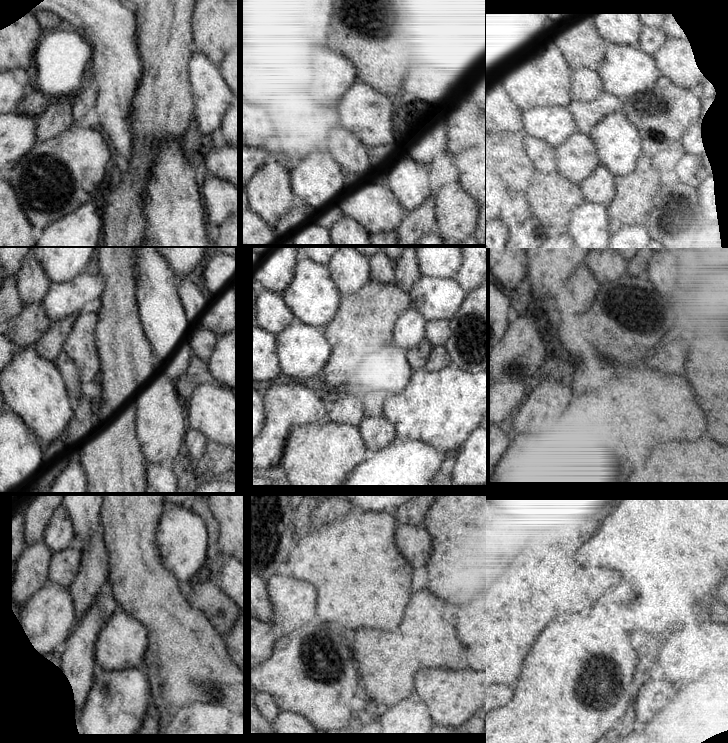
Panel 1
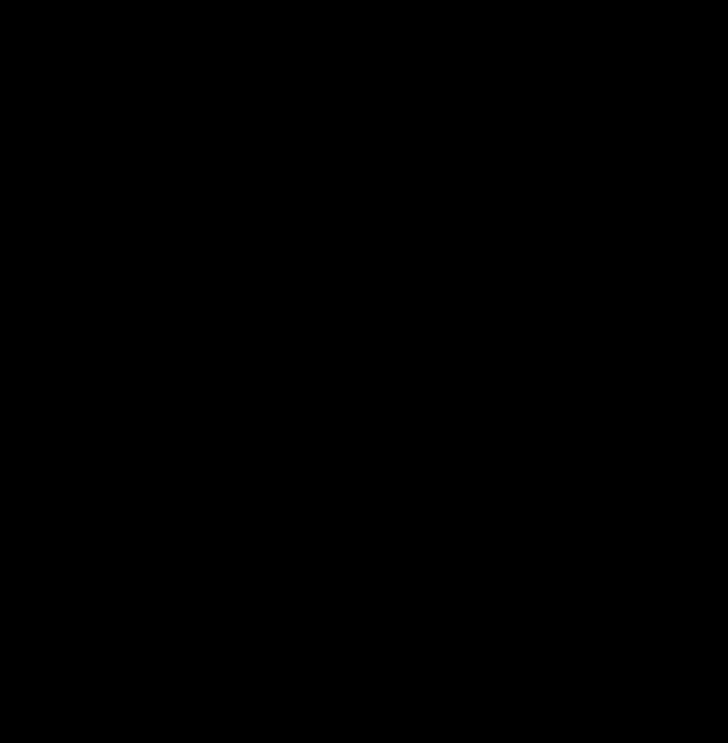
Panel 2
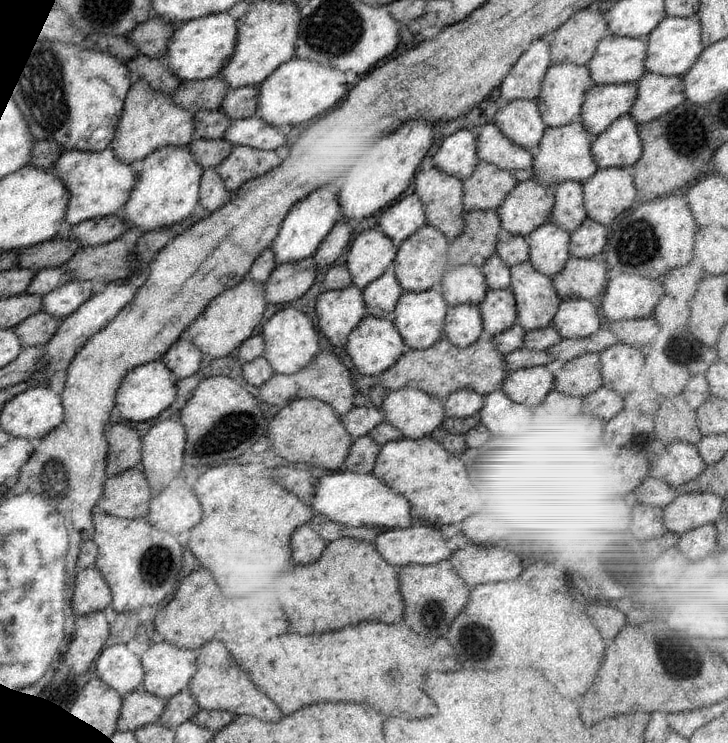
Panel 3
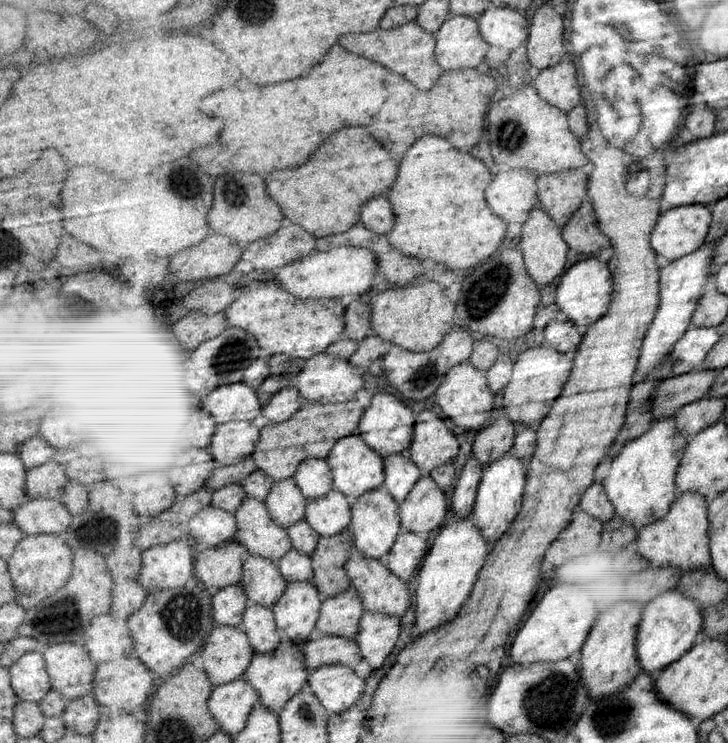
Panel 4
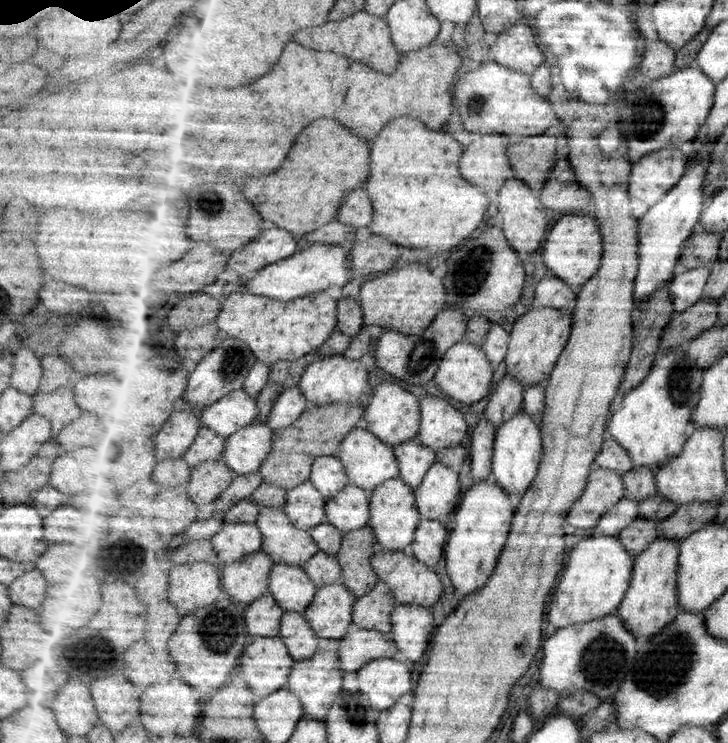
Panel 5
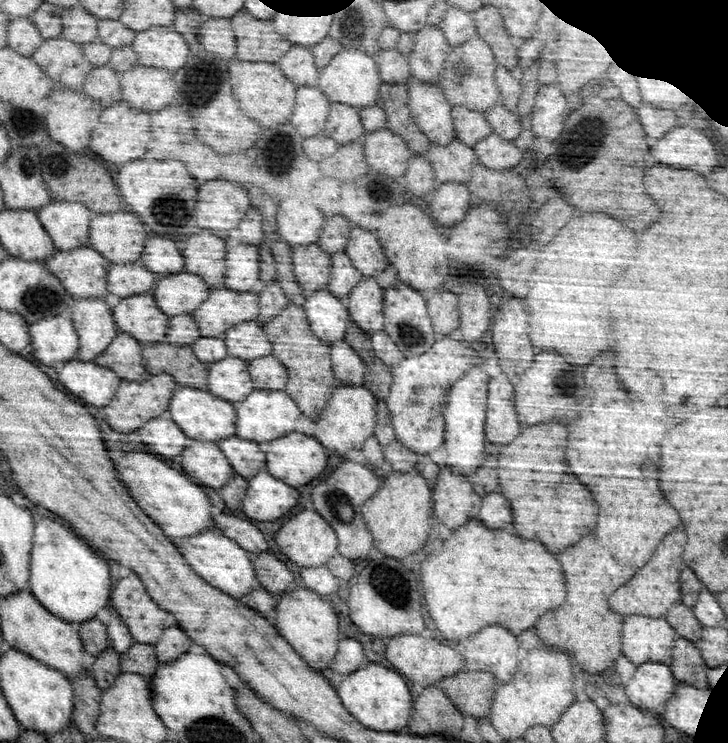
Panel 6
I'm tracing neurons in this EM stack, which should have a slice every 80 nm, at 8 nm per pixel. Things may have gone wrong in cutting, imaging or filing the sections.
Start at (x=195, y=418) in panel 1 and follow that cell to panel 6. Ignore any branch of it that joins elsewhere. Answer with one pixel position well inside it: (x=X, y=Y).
(x=306, y=541)

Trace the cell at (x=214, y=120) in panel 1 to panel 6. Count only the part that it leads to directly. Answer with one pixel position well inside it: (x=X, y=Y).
(x=12, y=331)

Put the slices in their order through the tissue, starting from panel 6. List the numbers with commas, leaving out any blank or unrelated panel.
6, 5, 4, 3, 1

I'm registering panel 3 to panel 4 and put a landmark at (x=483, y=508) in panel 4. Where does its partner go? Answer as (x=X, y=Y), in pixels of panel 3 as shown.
(x=319, y=232)

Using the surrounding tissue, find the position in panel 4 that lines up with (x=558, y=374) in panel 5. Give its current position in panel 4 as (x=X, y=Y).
(x=553, y=411)

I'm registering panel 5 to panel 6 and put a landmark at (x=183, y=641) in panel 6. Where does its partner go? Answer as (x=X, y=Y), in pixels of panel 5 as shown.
(x=603, y=444)

